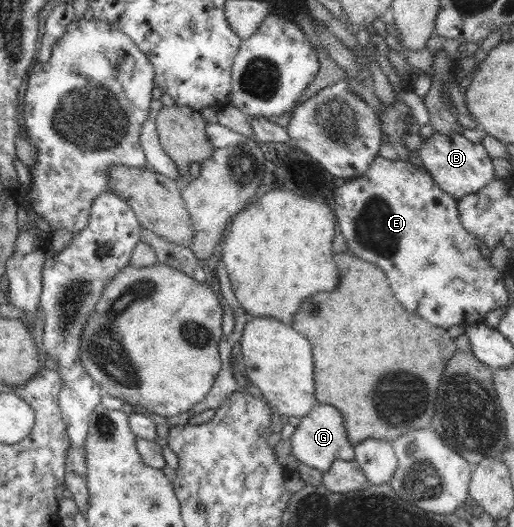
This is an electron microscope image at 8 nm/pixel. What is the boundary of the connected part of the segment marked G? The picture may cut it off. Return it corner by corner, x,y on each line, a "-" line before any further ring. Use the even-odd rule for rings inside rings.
315,404
313,408
300,419
293,436
290,438
293,454
307,466
317,470
326,471
334,463
341,459
350,461
354,459
354,445
349,442
344,427
342,414
327,404

